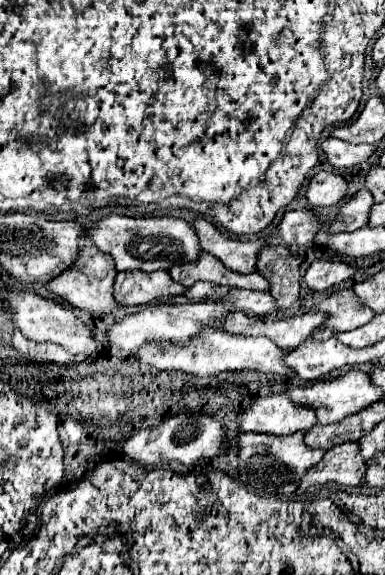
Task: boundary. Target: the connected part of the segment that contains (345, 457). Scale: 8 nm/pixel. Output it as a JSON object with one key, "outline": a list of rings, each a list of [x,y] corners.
{"outline":[[[344,442],[326,450],[324,458],[306,470],[300,478],[298,494],[304,494],[306,488],[326,482],[336,482],[342,486],[358,486],[364,476],[364,458],[360,456],[360,448],[356,442]]]}

